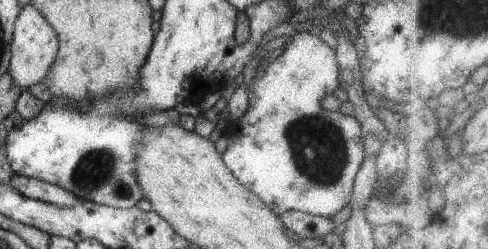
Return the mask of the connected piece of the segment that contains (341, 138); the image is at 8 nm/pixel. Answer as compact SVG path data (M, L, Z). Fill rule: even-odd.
M297 32L291 37L291 41L283 45L285 51L267 67L263 75L252 79L250 84L247 85L249 93L249 107L247 107L247 112L241 115L241 118L237 122L232 123L231 132L229 133L228 149L221 154L225 166L233 173L233 176L239 183L246 186L252 193L255 193L255 196L277 216L281 216L283 213L292 210L294 212L304 212L325 218L335 216L351 202L353 185L366 155L364 153L364 140L362 139L362 128L359 121L355 117L343 115L339 110L326 111L321 107L321 100L324 97L335 94L335 91L340 87L340 80L338 77L339 65L336 51L321 41L319 37L319 34L312 35L308 32Z

